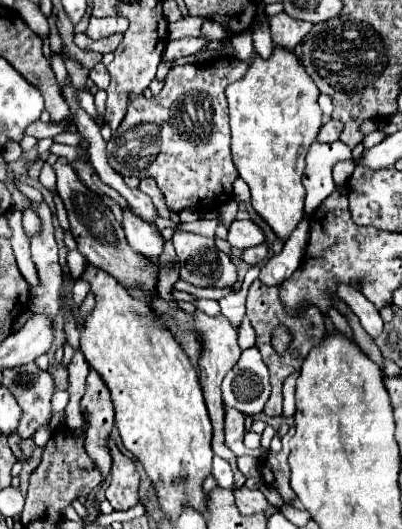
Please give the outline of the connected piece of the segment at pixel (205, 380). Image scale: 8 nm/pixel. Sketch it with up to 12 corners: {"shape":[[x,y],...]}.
{"shape":[[196,311],[204,341],[200,385],[214,427],[212,449],[234,471],[246,477],[224,443],[222,379],[240,359],[236,329],[226,317]]}

